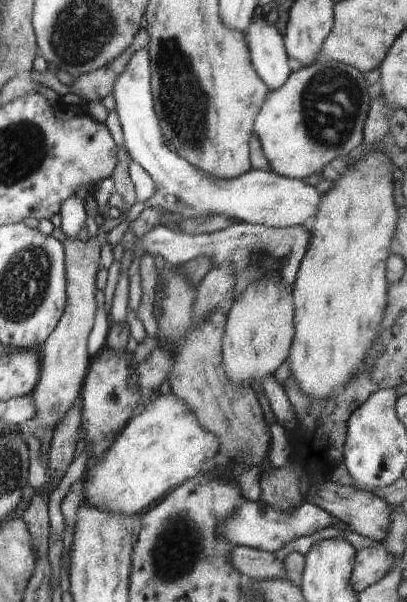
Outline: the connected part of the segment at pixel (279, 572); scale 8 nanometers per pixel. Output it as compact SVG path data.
M236 545L229 554L231 566L245 579L287 578L283 562L274 553Z

